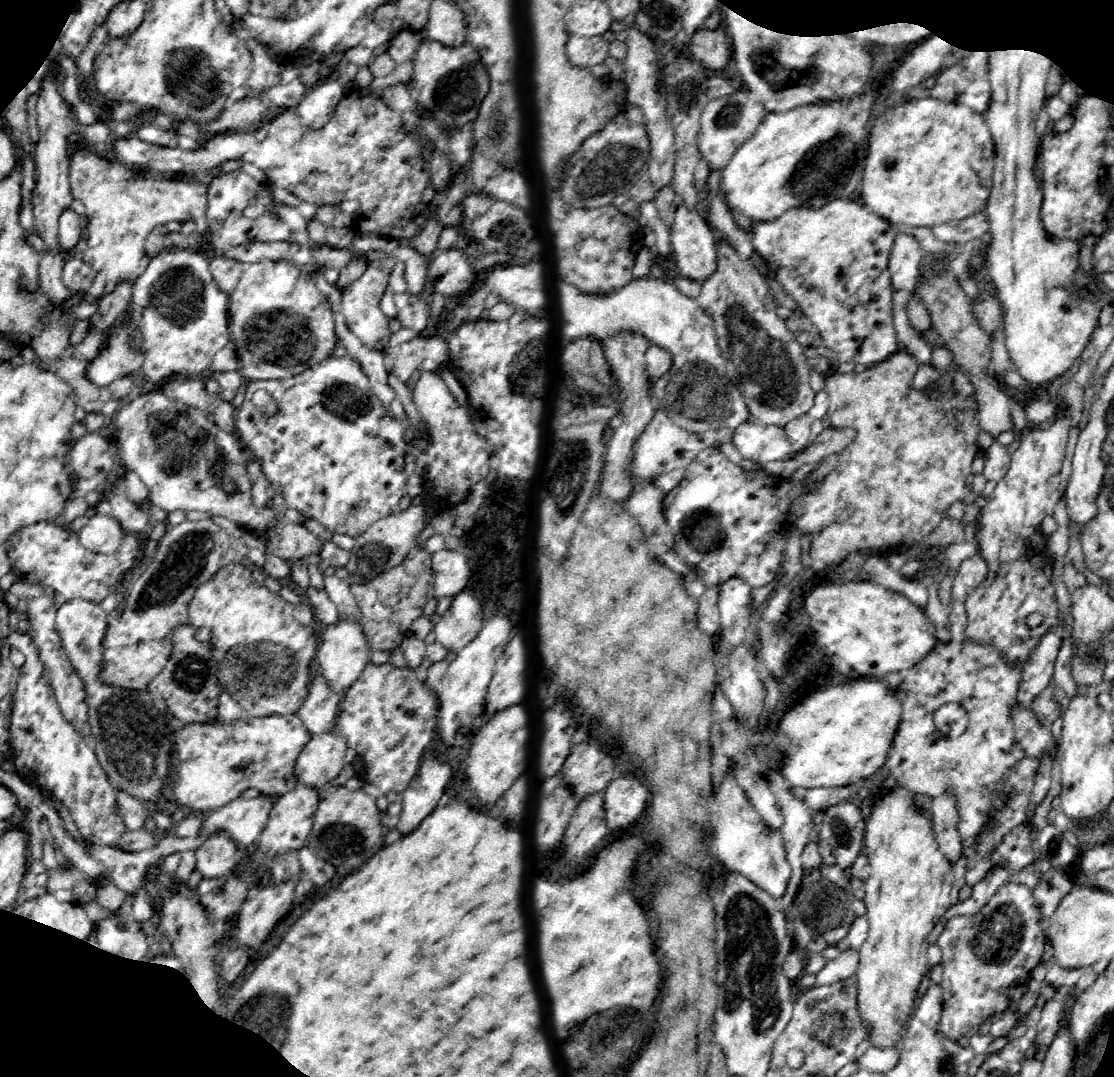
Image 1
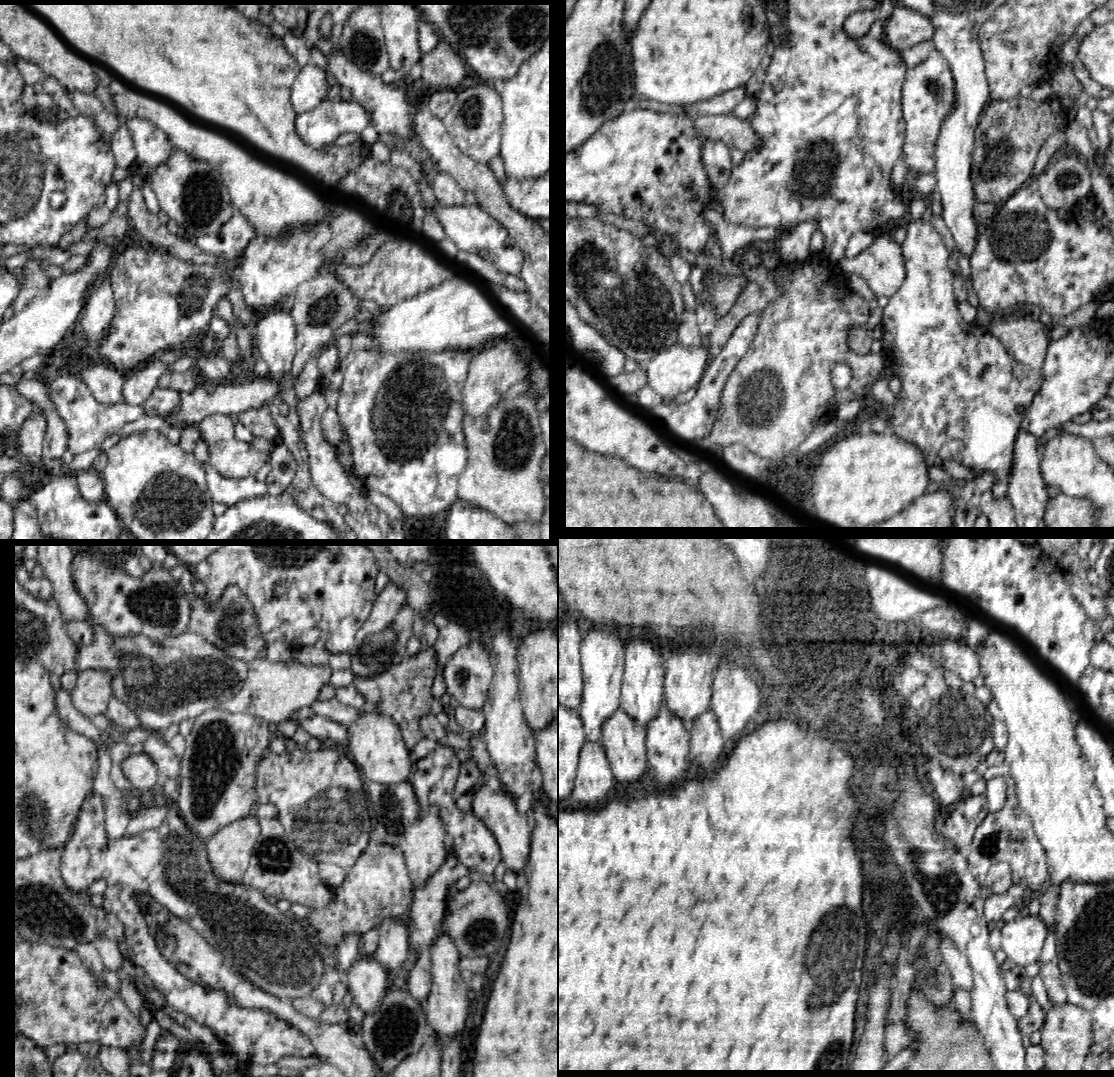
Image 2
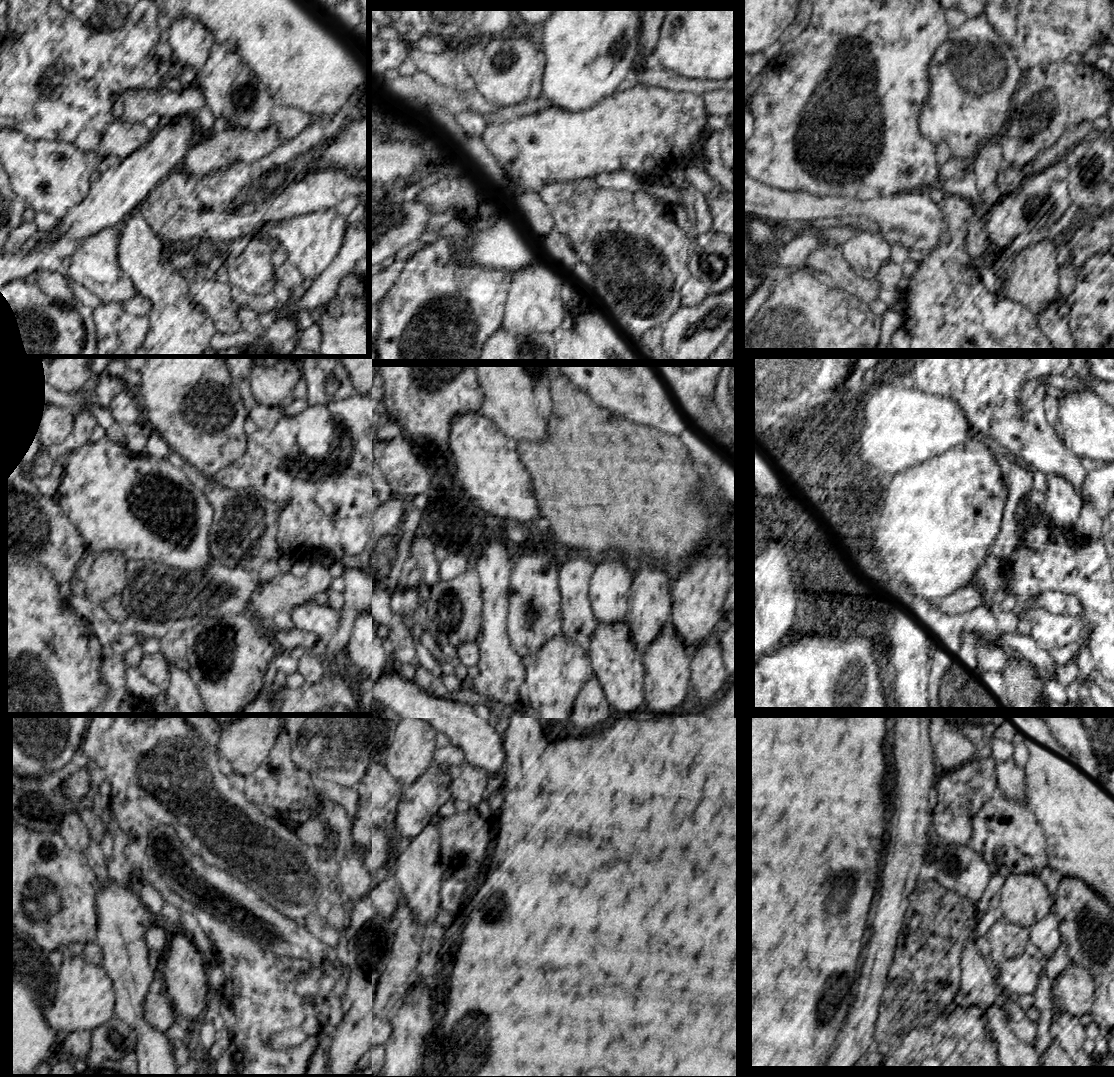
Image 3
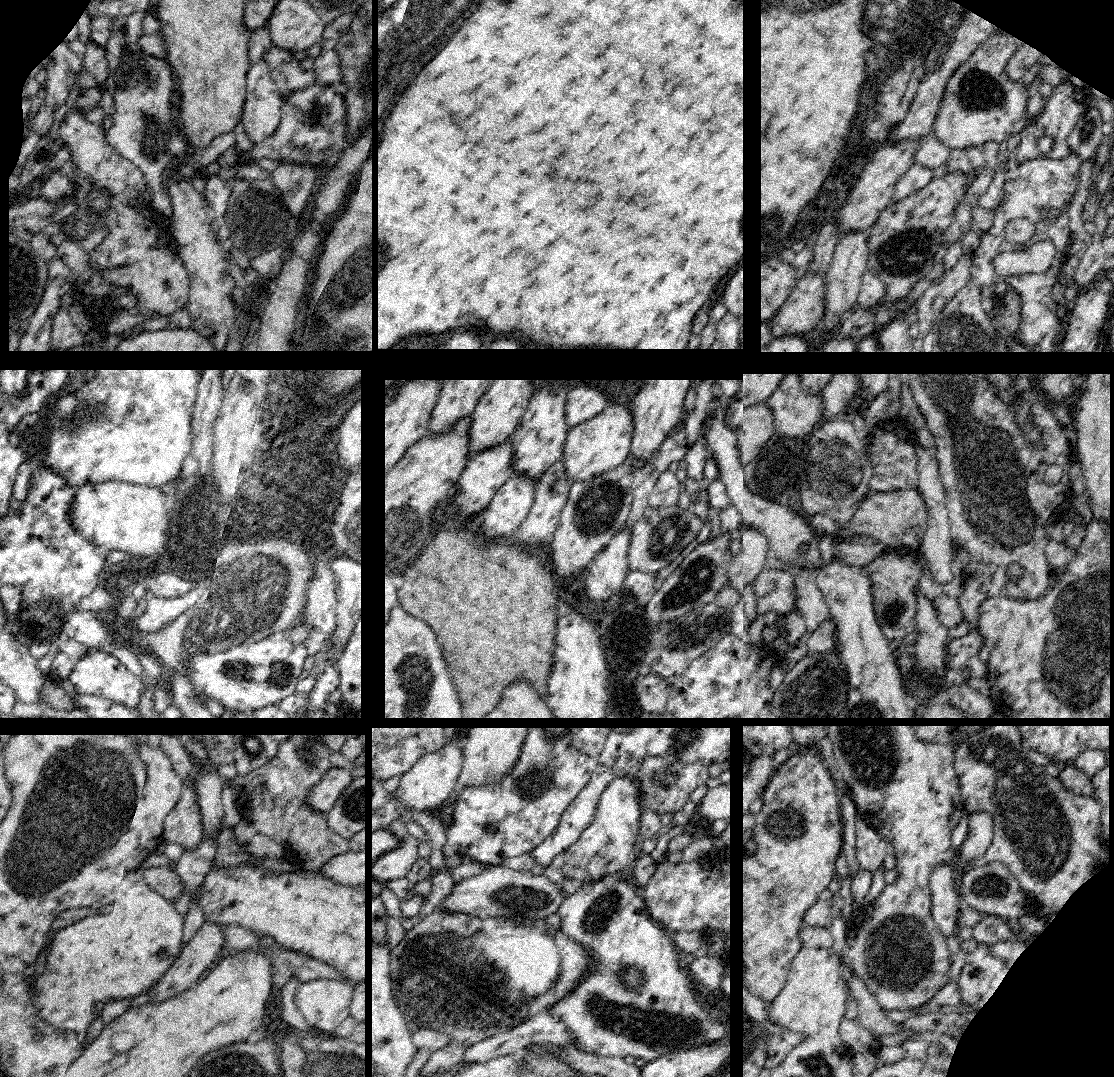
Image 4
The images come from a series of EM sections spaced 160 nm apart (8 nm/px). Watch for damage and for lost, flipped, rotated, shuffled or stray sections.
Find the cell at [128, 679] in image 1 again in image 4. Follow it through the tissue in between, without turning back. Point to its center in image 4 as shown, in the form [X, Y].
[897, 517]

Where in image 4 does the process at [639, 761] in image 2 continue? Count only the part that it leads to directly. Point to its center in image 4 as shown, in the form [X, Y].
[538, 440]

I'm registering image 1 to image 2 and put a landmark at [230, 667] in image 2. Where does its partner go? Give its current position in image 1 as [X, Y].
[243, 489]

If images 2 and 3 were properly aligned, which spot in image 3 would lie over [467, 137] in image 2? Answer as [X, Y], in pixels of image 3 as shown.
[501, 85]

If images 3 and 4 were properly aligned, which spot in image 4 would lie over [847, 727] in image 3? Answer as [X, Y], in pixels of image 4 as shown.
[389, 214]

